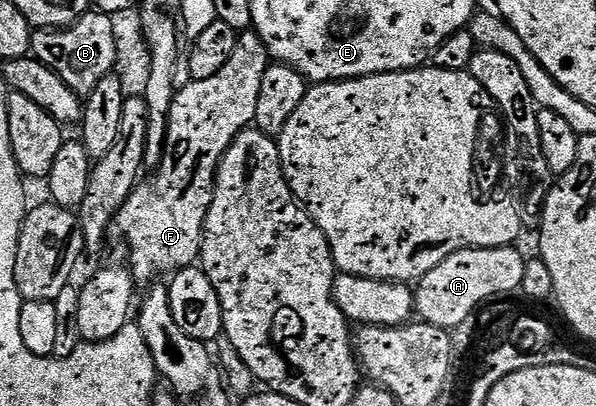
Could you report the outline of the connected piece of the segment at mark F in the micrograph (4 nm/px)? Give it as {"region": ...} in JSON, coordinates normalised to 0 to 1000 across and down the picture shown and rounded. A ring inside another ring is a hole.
{"region":[[[424,71],[409,76],[399,89],[384,155],[367,180],[342,197],[315,200],[295,222],[294,244],[287,251],[287,278],[280,291],[280,357],[273,397],[258,424],[260,441],[248,451],[235,448],[196,532],[196,564],[200,559],[201,574],[213,586],[213,608],[220,616],[216,655],[228,700],[247,702],[268,682],[285,680],[309,658],[322,655],[336,635],[344,534],[351,525],[351,505],[357,505],[367,401],[381,379],[388,350],[426,305],[431,239],[438,239],[438,200],[450,163],[448,113],[440,91]]]}

